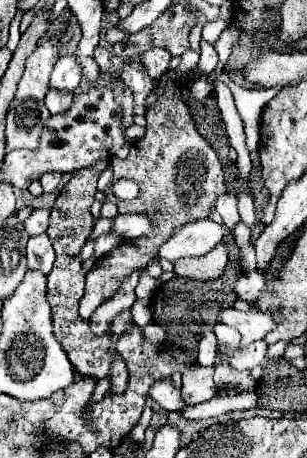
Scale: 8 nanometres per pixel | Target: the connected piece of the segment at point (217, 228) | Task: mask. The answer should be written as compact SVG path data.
M212 219L192 221L180 229L160 247L160 257L176 261L182 257L198 257L212 251L222 241L222 225Z

